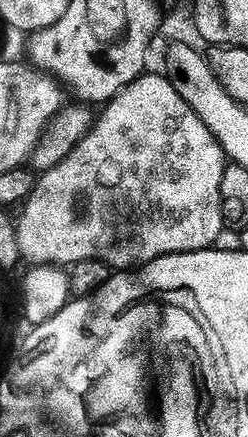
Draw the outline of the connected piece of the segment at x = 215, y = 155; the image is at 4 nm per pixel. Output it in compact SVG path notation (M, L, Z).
M148 72L142 73L131 83L127 83L127 87L123 87L114 97L104 102L100 109L93 126L85 132L83 139L79 139L77 146L62 161L55 163L55 167L51 167L34 180L33 190L20 210L22 211L21 217L16 218L17 238L22 258L26 262L29 260L29 263L33 265L60 265L62 267L71 267L76 261L83 259L99 259L114 270L124 271L139 265L146 265L149 261L154 261L156 257L162 257L168 253L186 253L196 249L210 248L225 225L219 203L219 179L223 179L227 158L219 142L216 141L215 135L207 129L207 124L203 123L199 115L183 101L182 96L175 91L166 76Z

